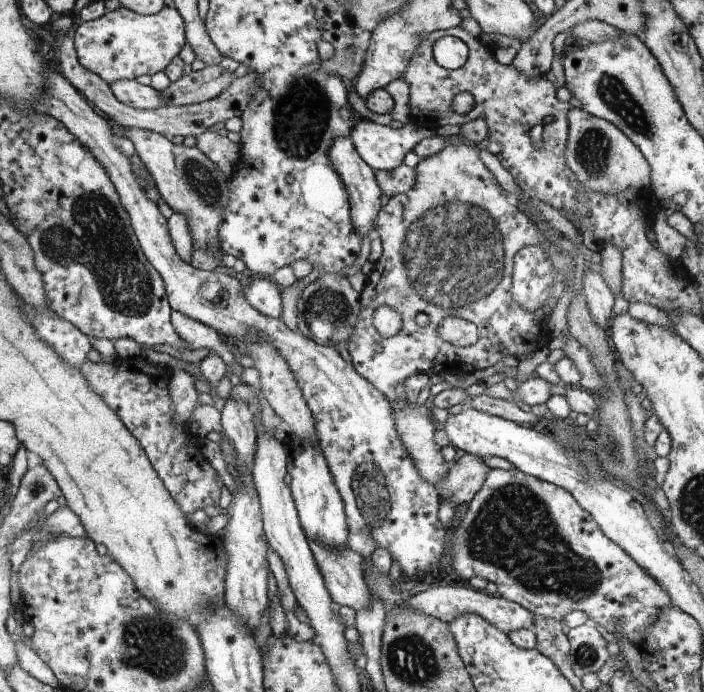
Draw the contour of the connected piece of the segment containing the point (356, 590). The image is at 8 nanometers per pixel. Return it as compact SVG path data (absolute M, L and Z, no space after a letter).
M308 539L308 545L323 576L326 591L334 603L340 604L340 607L347 605L355 612L371 604L370 588L364 575L364 558L360 554L349 547L347 549L333 549L313 539Z

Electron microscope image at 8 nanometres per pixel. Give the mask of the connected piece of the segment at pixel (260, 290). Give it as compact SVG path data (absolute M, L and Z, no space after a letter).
M268 277L247 278L245 298L254 310L264 316L279 318L283 312L282 288Z

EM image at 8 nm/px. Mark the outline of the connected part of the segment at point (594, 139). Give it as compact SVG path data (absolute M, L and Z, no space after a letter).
M573 103L568 110L570 138L566 149L567 166L574 172L584 189L616 195L626 189L644 189L651 185L651 166L646 156L614 123L586 114Z

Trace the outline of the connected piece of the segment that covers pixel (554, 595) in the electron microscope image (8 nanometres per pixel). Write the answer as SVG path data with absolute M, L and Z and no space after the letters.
M492 469L487 475L487 481L484 482L483 489L476 494L475 499L465 506L464 515L458 527L454 528L452 539L450 539L450 550L452 551L452 568L454 572L461 577L462 581L469 582L471 578L479 576L489 582L493 582L497 587L497 594L508 601L517 603L524 609L527 609L534 616L541 615L545 618L552 618L556 621L563 620L573 611L581 611L586 614L588 622L601 625L609 633L628 639L634 647L640 647L643 638L647 634L649 627L656 623L659 614L669 607L673 607L671 596L663 590L663 587L642 567L636 563L622 547L617 546L607 535L599 528L599 524L594 522L594 518L580 506L575 496L567 492L564 488L539 480L534 476L523 474L522 471Z

